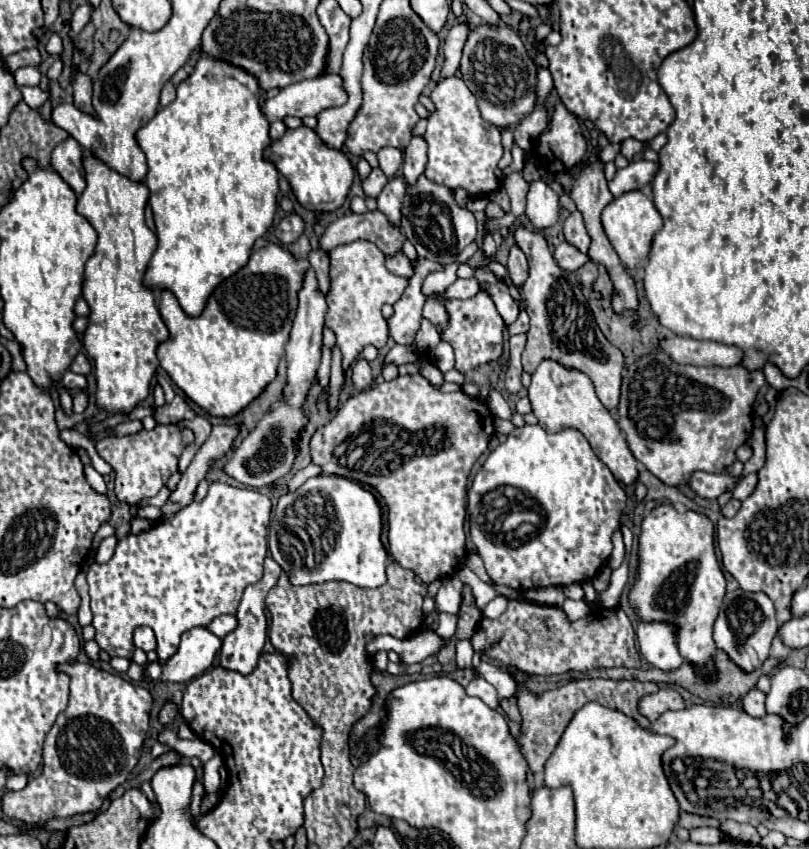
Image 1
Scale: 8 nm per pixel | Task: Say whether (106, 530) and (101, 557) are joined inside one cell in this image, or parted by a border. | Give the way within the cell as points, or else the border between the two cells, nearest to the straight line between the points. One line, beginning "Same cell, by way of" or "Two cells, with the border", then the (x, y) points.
Two cells, with the border (94, 553), (97, 552), (99, 544), (101, 544), (101, 542), (103, 542), (105, 538), (109, 538), (109, 536), (116, 536)

